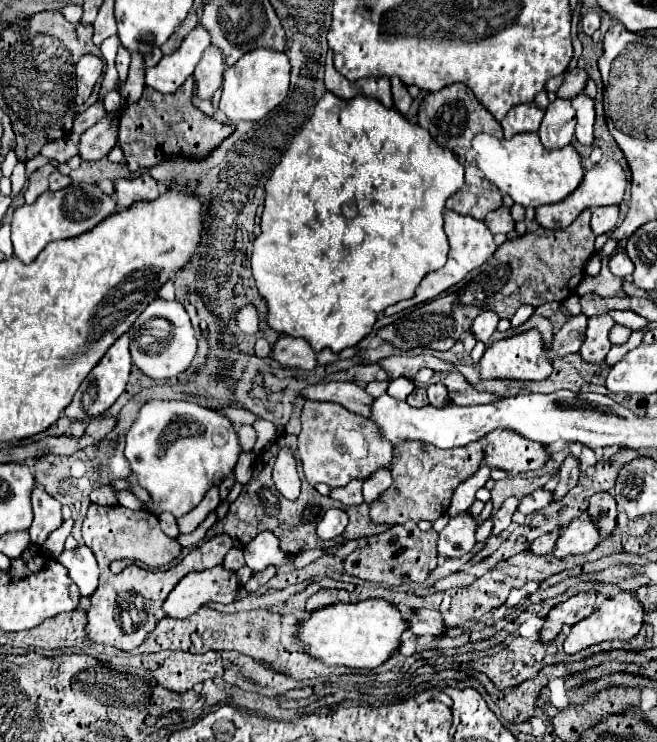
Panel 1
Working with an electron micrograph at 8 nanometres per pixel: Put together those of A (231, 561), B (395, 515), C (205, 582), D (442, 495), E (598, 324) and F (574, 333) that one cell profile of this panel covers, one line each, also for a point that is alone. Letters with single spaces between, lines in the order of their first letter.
A
B D
C
E
F

